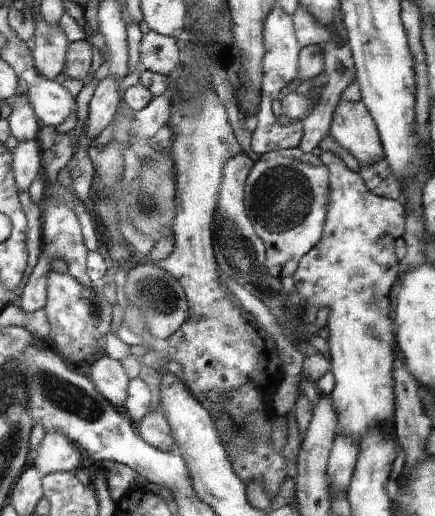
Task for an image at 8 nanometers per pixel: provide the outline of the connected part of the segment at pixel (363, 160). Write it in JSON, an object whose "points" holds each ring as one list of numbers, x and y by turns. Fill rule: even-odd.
{"points":[[341,99,332,118,330,135,335,138,335,141,341,147,349,150,349,153,353,154,353,157,357,159,361,166,371,166,384,159,384,150,381,146,375,123,361,101,351,103]]}

